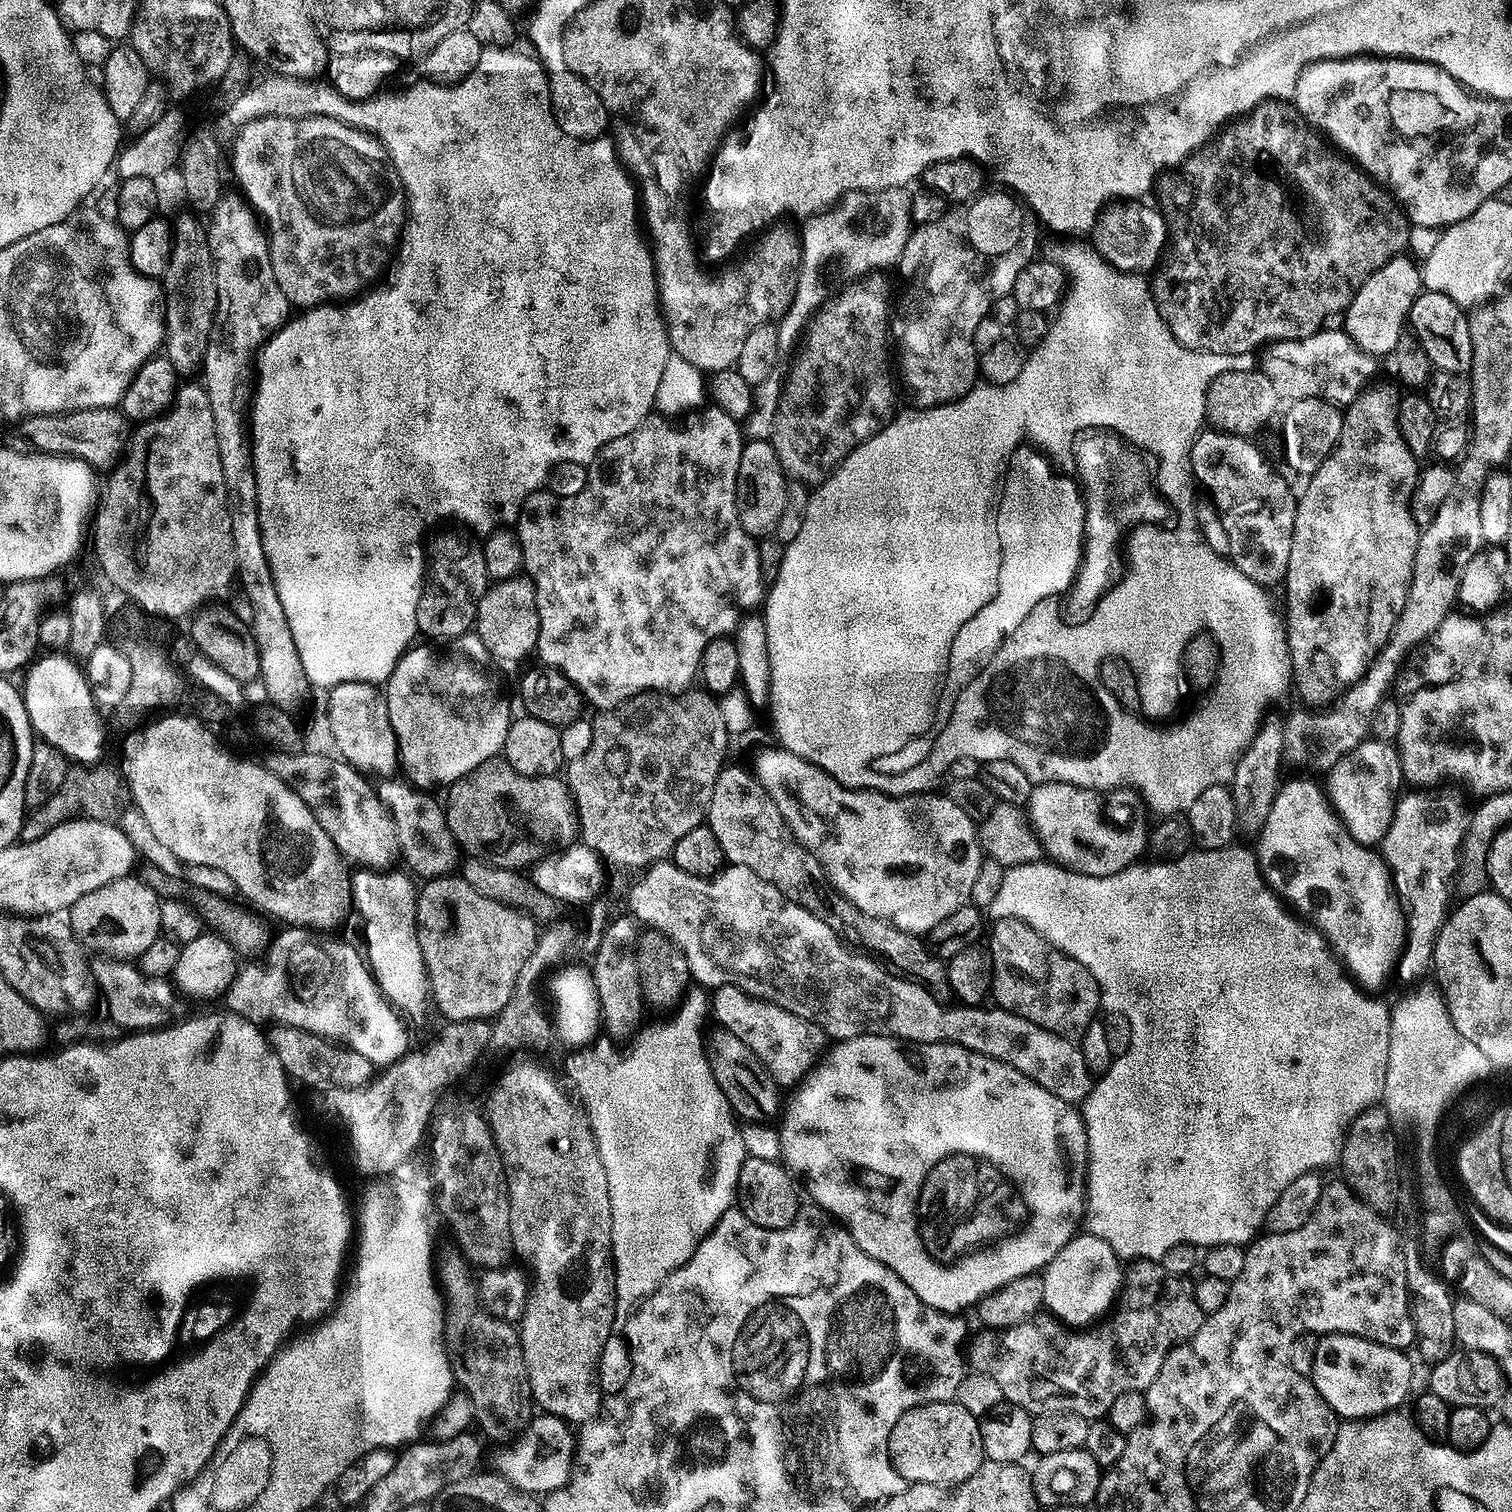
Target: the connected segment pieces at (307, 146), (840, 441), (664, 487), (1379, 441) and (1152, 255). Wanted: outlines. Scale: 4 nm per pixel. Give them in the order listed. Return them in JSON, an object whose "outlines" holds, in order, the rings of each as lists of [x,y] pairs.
{"outlines":[[[[267,116],[242,126],[233,136],[236,137],[232,140],[232,176],[236,179],[237,186],[244,191],[243,199],[251,205],[255,215],[259,217],[266,229],[268,258],[272,263],[274,278],[278,286],[282,286],[282,294],[286,294],[289,305],[296,307],[297,304],[297,309],[303,310],[314,308],[317,304],[335,301],[337,298],[353,297],[367,289],[387,269],[400,237],[400,229],[404,225],[406,201],[389,165],[382,159],[382,149],[375,139],[357,128],[349,128],[340,120],[333,120],[330,116],[307,116],[306,118]]],[[[860,286],[841,291],[827,307],[817,312],[811,321],[804,357],[795,366],[792,378],[783,387],[780,408],[770,432],[780,465],[793,481],[801,484],[820,485],[832,471],[844,463],[844,459],[859,444],[886,427],[897,411],[896,388],[890,378],[892,372],[888,369],[890,304],[888,308],[882,293],[875,292],[872,288],[856,287]]],[[[701,407],[676,419],[664,414],[647,416],[637,428],[630,430],[630,434],[610,442],[600,451],[598,463],[582,494],[555,496],[553,492],[541,490],[530,494],[520,508],[514,531],[522,546],[524,572],[536,587],[538,602],[540,629],[535,655],[540,656],[539,663],[543,667],[562,673],[573,689],[593,704],[593,709],[617,708],[622,702],[644,692],[683,694],[689,691],[697,679],[706,646],[715,640],[731,637],[742,623],[740,612],[747,608],[759,609],[765,603],[766,581],[759,562],[759,543],[742,526],[738,510],[738,462],[742,462],[746,436],[741,421],[734,419],[725,409],[708,407]]],[[[1369,387],[1362,392],[1359,400],[1347,407],[1342,422],[1342,434],[1327,458],[1318,466],[1313,476],[1307,477],[1304,493],[1299,493],[1294,514],[1294,538],[1290,542],[1290,566],[1288,579],[1284,581],[1283,591],[1288,591],[1288,618],[1286,616],[1286,635],[1288,639],[1289,658],[1292,660],[1291,683],[1296,692],[1308,706],[1328,706],[1340,699],[1349,688],[1366,674],[1373,658],[1380,647],[1390,638],[1394,622],[1406,606],[1410,578],[1414,570],[1414,554],[1420,541],[1421,529],[1417,528],[1412,517],[1412,491],[1418,475],[1418,460],[1406,446],[1396,426],[1396,405],[1398,396],[1388,388]]],[[[1124,202],[1111,207],[1109,214],[1107,211],[1107,214],[1100,218],[1094,230],[1095,251],[1099,252],[1105,264],[1118,269],[1119,272],[1155,273],[1165,259],[1166,249],[1170,244],[1170,229],[1165,213],[1161,209],[1159,212],[1156,208],[1146,208],[1142,205],[1138,202]]]]}

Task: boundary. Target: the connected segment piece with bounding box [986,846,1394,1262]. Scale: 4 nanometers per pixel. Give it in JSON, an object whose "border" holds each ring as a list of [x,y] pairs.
{"border":[[[1197,847],[1177,860],[1156,860],[1152,864],[1137,862],[1118,874],[1106,876],[1078,874],[1044,860],[1005,868],[1002,886],[986,909],[992,920],[1018,918],[1026,922],[1035,932],[1042,934],[1042,938],[1061,948],[1068,957],[1081,962],[1094,975],[1099,986],[1101,1009],[1126,1014],[1130,1022],[1130,1050],[1113,1059],[1112,1065],[1095,1081],[1091,1094],[1082,1101],[1082,1115],[1088,1135],[1086,1228],[1093,1236],[1102,1238],[1102,1242],[1106,1242],[1124,1262],[1159,1262],[1166,1250],[1179,1244],[1190,1244],[1197,1250],[1227,1244],[1251,1244],[1264,1228],[1266,1214],[1270,1206],[1278,1202],[1278,1194],[1282,1194],[1282,1190],[1286,1190],[1286,1186],[1290,1186],[1298,1174],[1312,1170],[1312,1160],[1316,1160],[1316,1156],[1308,1156],[1308,1136],[1300,1136],[1300,1132],[1252,1132],[1252,1128],[1244,1128],[1244,1124],[1240,1124],[1240,1068],[1236,1068],[1236,1060],[1232,1060],[1232,1064],[1228,1064],[1228,1060],[1220,1060],[1220,1044],[1224,1044],[1228,1036],[1220,1036],[1220,1032],[1200,1032],[1200,1044],[1208,1044],[1208,1048],[1200,1048],[1200,1052],[1196,1052],[1196,1048],[1192,1048],[1192,1044],[1196,1044],[1196,1036],[1188,1032],[1184,1016],[1180,1016],[1180,1028],[1176,1028],[1176,988],[1180,988],[1184,980],[1196,988],[1196,1024],[1236,1024],[1236,1040],[1240,1040],[1240,1044],[1244,1044],[1244,1032],[1240,1032],[1240,1028],[1244,1028],[1244,1024],[1252,1024],[1248,1032],[1252,1032],[1252,1040],[1260,1044],[1260,1052],[1264,1052],[1264,1056],[1272,1056],[1272,1060],[1280,1060],[1280,1056],[1284,1056],[1284,1060],[1288,1060],[1288,1056],[1296,1056],[1296,1060],[1288,1060],[1288,1064],[1272,1064],[1272,1080],[1288,1080],[1288,1100],[1284,1100],[1284,1104],[1288,1104],[1288,1108],[1284,1108],[1288,1116],[1284,1116],[1284,1120],[1288,1120],[1292,1128],[1300,1128],[1300,1104],[1308,1104],[1308,1108],[1304,1108],[1304,1116],[1312,1112],[1312,1144],[1320,1144],[1320,1163],[1324,1167],[1339,1161],[1344,1135],[1354,1118],[1384,1096],[1390,1034],[1394,1023],[1390,1010],[1388,1014],[1387,1006],[1375,1000],[1372,997],[1375,995],[1369,994],[1353,979],[1319,929],[1299,915],[1291,916],[1288,913],[1289,905],[1269,888],[1268,881],[1260,873],[1260,861],[1256,859],[1255,851],[1251,847],[1236,847]]]}

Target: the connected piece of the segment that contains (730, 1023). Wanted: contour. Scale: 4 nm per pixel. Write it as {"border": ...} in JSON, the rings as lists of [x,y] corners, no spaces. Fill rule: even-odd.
{"border":[[[733,984],[717,988],[711,993],[710,1012],[714,1020],[716,1016],[720,1023],[717,1025],[723,1031],[734,1034],[734,1038],[750,1046],[750,1050],[764,1063],[764,1069],[772,1075],[777,1085],[799,1085],[825,1055],[826,1037],[817,1024],[806,1018],[798,1018],[798,1014],[790,1014],[790,1010],[782,1010],[782,1006],[774,1006],[746,994]]]}

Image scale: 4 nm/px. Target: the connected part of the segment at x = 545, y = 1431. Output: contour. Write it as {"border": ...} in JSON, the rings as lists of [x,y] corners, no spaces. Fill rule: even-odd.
{"border":[[[536,1414],[536,1417],[531,1420],[532,1417],[523,1425],[520,1435],[511,1443],[511,1446],[501,1447],[504,1449],[497,1454],[494,1468],[499,1475],[510,1481],[518,1490],[533,1494],[547,1494],[563,1488],[567,1484],[572,1473],[572,1462],[576,1458],[577,1437],[568,1421],[559,1420],[557,1416]]]}

